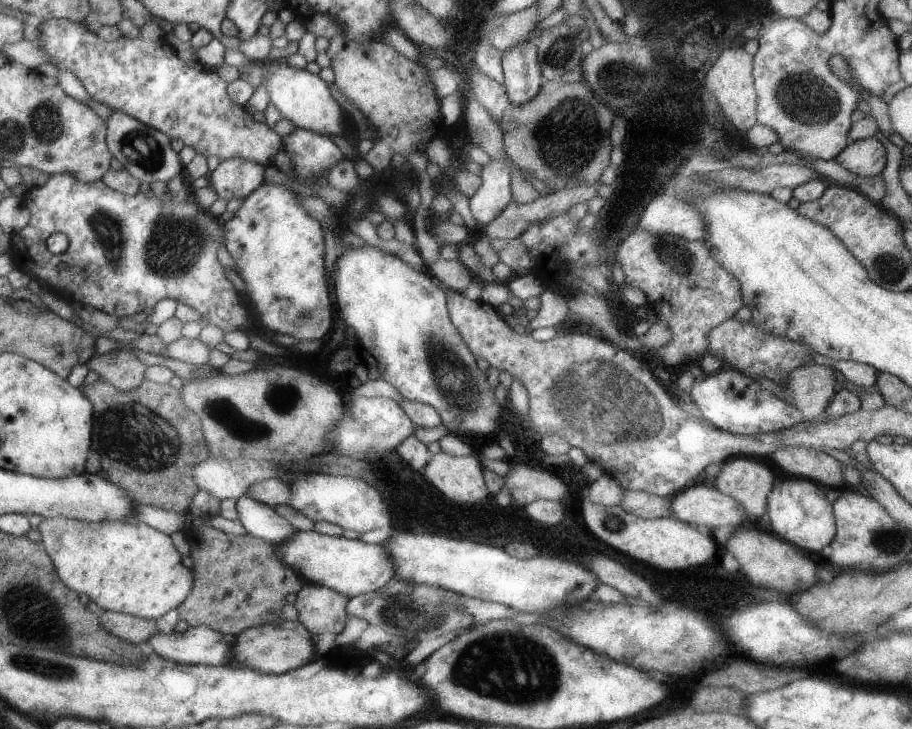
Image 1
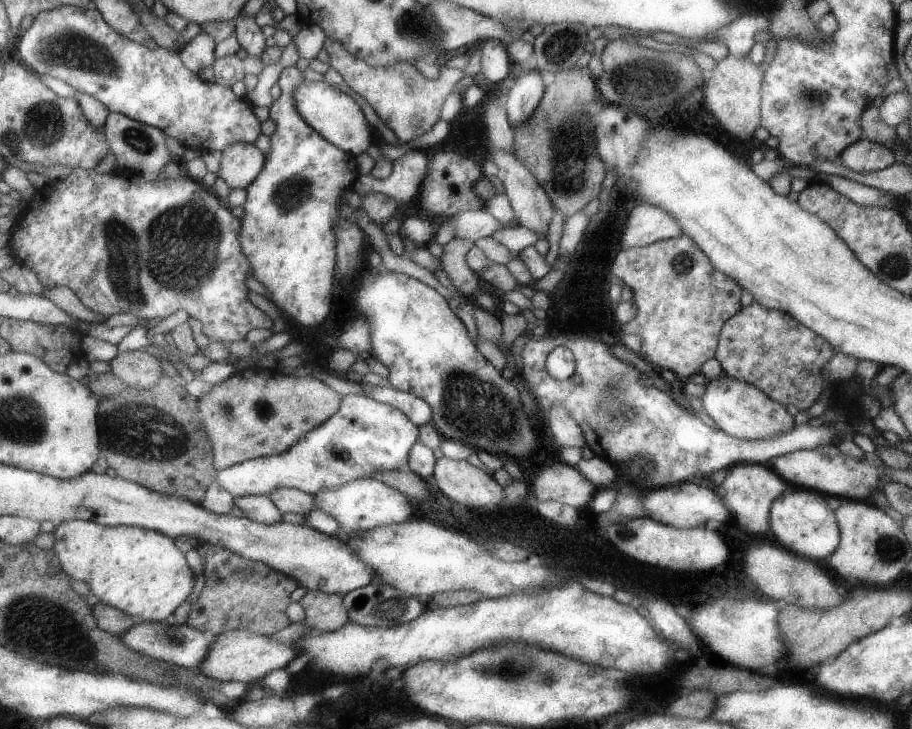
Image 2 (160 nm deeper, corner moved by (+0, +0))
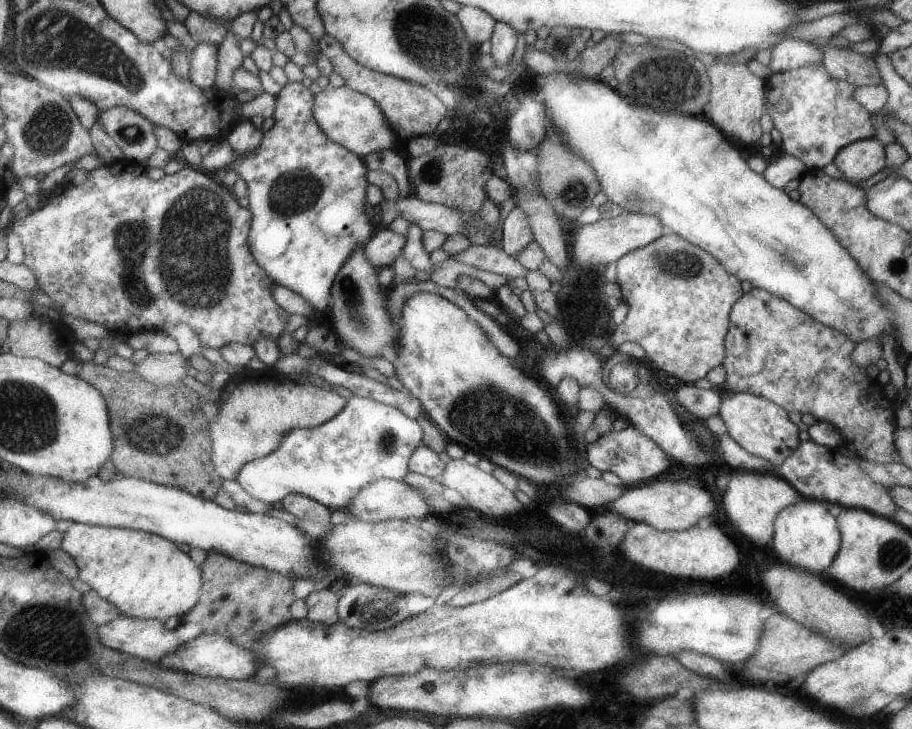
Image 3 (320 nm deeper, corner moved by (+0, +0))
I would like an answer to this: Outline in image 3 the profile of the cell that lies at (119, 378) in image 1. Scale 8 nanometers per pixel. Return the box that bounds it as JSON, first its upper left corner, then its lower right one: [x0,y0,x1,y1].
[133,351,188,387]

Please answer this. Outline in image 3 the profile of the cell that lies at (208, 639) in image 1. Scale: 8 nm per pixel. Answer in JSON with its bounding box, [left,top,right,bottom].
[96,615,183,663]

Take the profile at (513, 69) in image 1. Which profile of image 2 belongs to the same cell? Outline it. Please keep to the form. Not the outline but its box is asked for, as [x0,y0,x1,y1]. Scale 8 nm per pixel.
[503,69,544,125]

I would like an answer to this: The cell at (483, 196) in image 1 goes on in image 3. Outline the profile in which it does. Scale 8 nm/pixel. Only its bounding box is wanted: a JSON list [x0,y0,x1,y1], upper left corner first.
[498,207,534,259]

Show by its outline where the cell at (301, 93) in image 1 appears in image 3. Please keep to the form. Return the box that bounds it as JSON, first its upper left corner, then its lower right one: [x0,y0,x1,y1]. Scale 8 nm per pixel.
[311,86,397,158]

